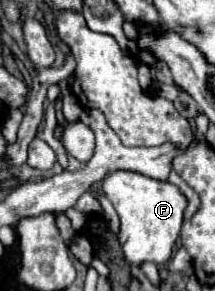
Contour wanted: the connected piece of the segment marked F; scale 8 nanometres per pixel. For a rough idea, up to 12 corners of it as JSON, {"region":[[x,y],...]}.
{"region":[[114,171],[102,191],[130,265],[166,263],[188,199],[168,181]]}

